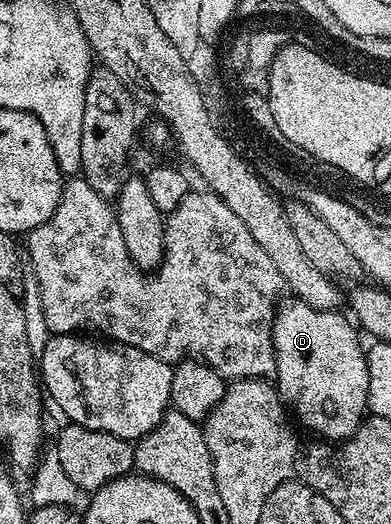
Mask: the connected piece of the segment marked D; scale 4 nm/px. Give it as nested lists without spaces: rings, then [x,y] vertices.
[[[298,300],[290,301],[284,301],[276,309],[273,324],[275,348],[273,378],[277,383],[279,396],[297,422],[299,417],[298,425],[304,431],[312,430],[315,433],[312,435],[331,442],[342,442],[352,438],[368,413],[369,368],[364,343],[359,343],[360,331],[356,329],[352,319],[346,313],[343,315],[343,312],[336,310],[318,310]]]

